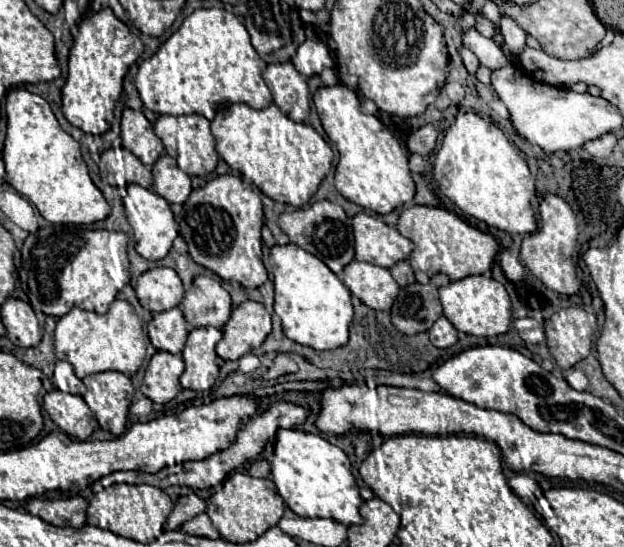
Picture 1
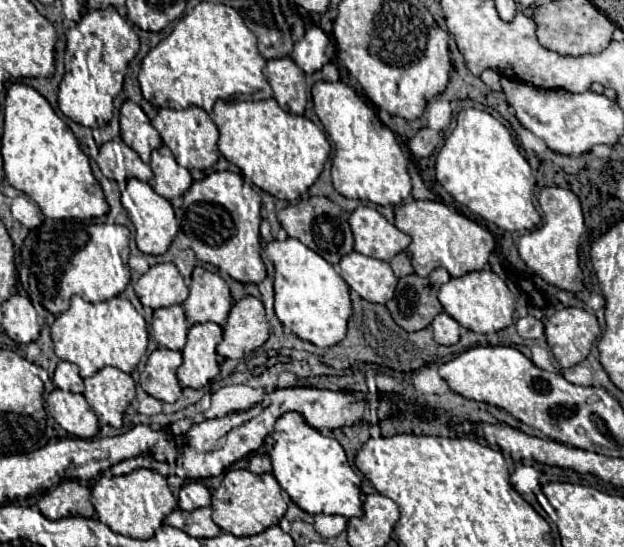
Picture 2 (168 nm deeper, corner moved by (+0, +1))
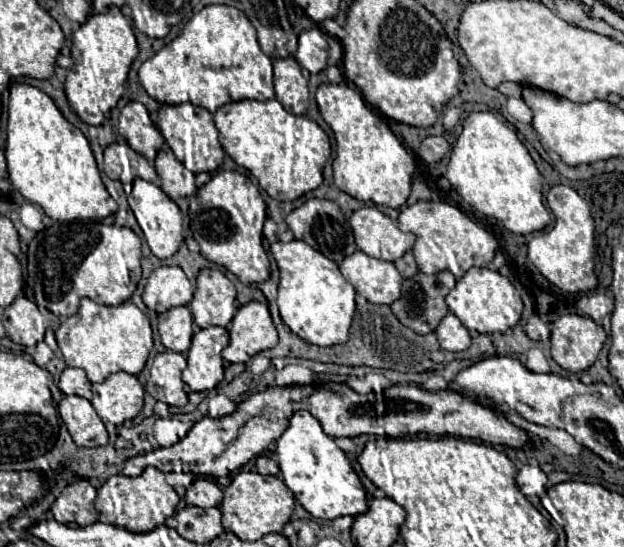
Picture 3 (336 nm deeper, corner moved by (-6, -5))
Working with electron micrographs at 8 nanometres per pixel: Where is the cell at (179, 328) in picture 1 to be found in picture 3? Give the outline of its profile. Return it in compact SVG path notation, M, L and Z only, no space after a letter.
M187 306L171 308L159 314L159 336L167 350L187 352L193 336L193 316Z

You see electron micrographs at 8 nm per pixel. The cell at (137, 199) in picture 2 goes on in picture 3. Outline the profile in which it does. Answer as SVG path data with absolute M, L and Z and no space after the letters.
M137 178L133 182L132 192L127 200L143 231L149 248L151 248L151 252L157 258L171 258L177 252L179 244L183 242L182 230L185 216L181 214L179 206L159 186L155 186L153 182L141 180L141 178Z

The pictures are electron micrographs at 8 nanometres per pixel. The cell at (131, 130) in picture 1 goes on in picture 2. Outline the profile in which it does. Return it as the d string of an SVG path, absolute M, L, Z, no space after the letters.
M125 102L119 112L119 124L121 124L121 136L127 146L131 146L141 160L149 162L149 156L155 148L161 146L159 132L151 126L145 112L135 102Z

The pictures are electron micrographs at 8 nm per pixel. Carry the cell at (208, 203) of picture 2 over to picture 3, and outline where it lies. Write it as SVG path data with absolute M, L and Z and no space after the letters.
M225 170L217 172L211 182L189 198L189 218L193 238L199 242L201 254L207 260L225 266L243 284L259 284L269 280L269 258L261 244L263 222L267 218L265 202L257 184L253 184L249 176Z

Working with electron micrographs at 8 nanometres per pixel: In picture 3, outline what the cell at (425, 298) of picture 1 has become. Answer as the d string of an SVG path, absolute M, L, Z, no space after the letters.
M419 272L413 278L407 278L403 282L403 294L397 302L391 304L391 310L399 318L399 322L403 322L407 328L415 330L417 334L429 334L449 314L449 308L445 304L445 296L449 294L449 290L453 286L455 286L455 276L451 272L439 272L435 276L427 276L427 274Z

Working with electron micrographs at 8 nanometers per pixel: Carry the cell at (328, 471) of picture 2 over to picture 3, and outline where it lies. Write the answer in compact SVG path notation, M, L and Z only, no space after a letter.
M299 410L291 416L289 428L277 440L277 464L285 486L293 492L295 500L319 520L335 520L339 516L359 516L367 512L365 488L351 468L347 454L327 436L317 418L307 410Z

